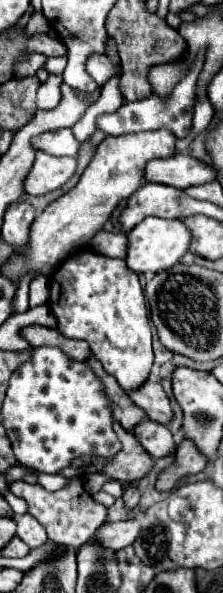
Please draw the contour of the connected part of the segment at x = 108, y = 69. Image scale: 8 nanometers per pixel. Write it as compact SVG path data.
M90 54L86 62L86 70L92 72L92 78L98 86L104 86L104 82L116 74L116 68L112 68L112 62L106 54Z

